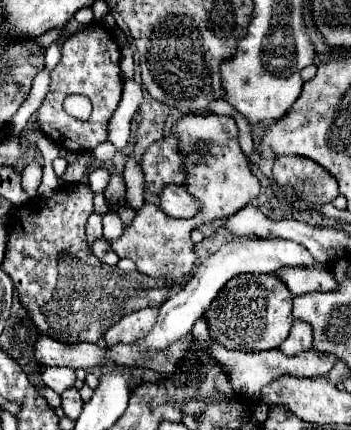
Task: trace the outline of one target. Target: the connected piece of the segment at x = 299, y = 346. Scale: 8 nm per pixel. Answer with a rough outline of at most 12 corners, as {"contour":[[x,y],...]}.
{"contour":[[296,319],[278,349],[298,355],[312,347],[312,327]]}

